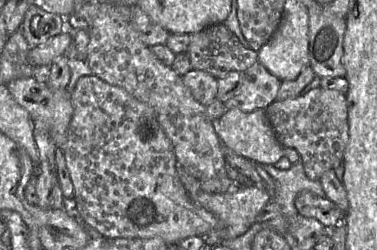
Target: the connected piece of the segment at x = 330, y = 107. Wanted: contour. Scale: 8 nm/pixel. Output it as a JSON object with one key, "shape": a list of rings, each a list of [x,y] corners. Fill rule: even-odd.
{"shape":[[[317,87],[304,95],[275,100],[265,113],[281,145],[297,150],[307,177],[319,180],[322,175],[343,162],[349,139],[348,110],[345,94]]]}

